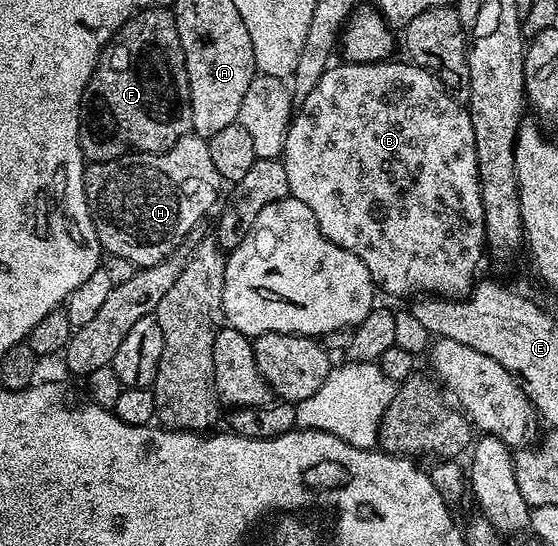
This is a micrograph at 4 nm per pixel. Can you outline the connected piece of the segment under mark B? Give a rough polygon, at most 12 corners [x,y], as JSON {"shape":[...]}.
{"shape":[[411,61],[329,65],[289,195],[396,298],[485,253],[467,109]]}

